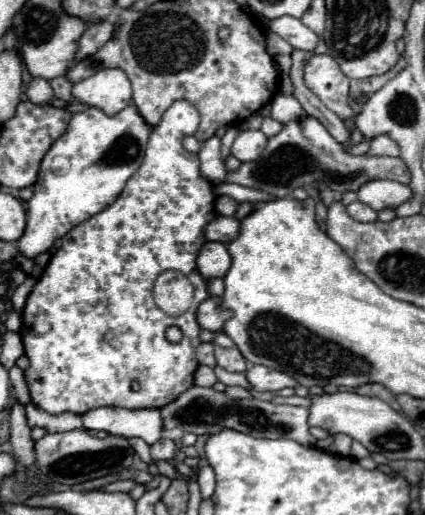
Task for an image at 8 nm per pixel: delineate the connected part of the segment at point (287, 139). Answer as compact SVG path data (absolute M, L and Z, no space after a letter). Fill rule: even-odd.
M305 116L287 122L279 134L269 138L263 156L259 156L255 162L243 162L237 172L229 172L227 182L237 182L241 186L263 190L267 194L283 198L291 196L295 188L303 188L313 182L325 182L331 190L341 192L341 184L353 184L357 182L357 176L389 178L401 184L409 182L409 170L401 158L351 156L349 152L343 150L343 144L339 144L317 118ZM359 162L371 162L371 164L359 164ZM375 168L379 170L385 168L385 172L373 172Z

